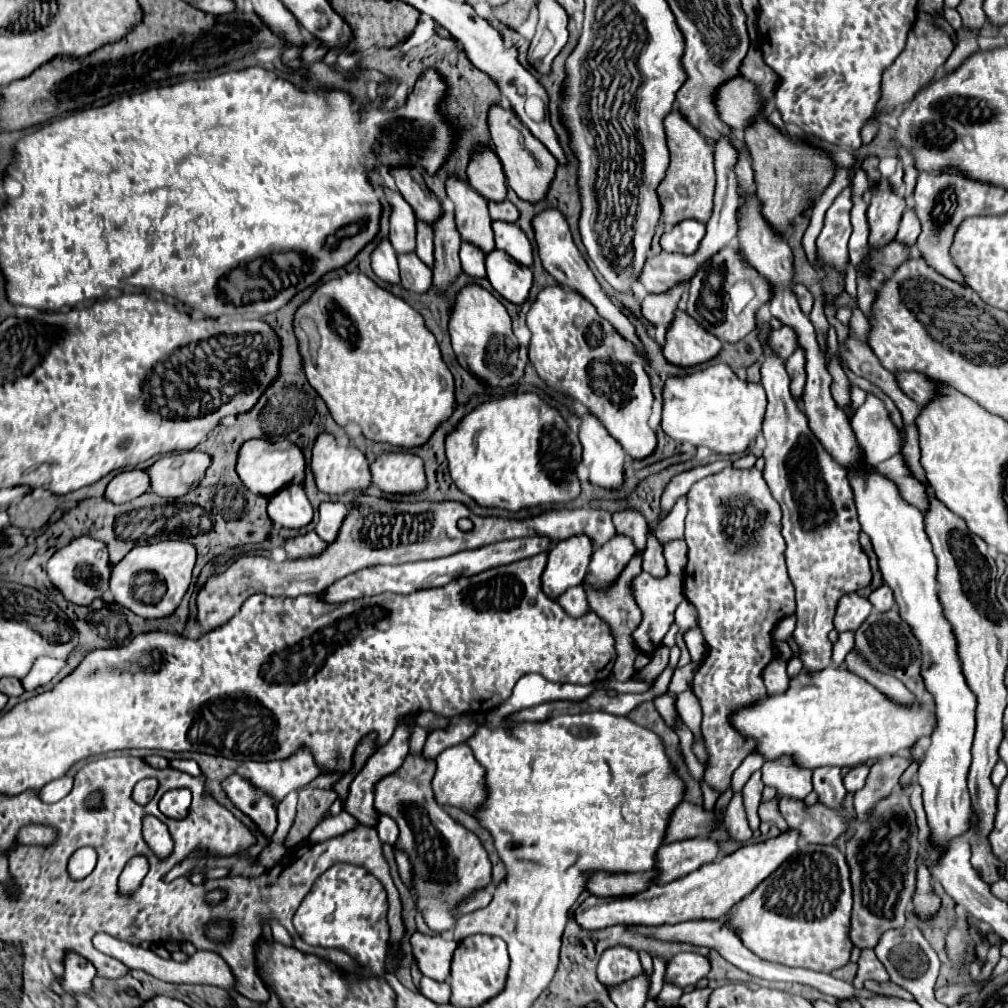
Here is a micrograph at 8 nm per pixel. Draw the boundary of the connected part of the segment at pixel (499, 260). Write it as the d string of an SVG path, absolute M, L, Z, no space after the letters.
M492 250L486 254L486 278L492 288L506 300L522 304L528 298L532 286L532 270L512 262L502 250Z

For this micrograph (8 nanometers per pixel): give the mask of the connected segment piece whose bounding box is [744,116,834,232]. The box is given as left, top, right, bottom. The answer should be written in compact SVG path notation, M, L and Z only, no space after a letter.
M764 116L744 132L744 138L752 156L756 194L762 202L762 214L778 232L784 232L800 210L806 210L830 184L834 162L822 150L816 150L798 138L784 136Z

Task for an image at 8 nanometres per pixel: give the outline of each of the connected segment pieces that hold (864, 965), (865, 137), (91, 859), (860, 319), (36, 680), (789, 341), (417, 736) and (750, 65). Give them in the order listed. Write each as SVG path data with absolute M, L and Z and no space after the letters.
M862 950L860 960L858 960L858 976L856 976L856 980L852 984L856 988L862 988L864 980L882 980L882 982L890 980L888 972L884 970L882 962L876 958L874 950Z
M870 120L868 121L861 130L861 139L863 144L870 143L876 136L879 130L879 121Z
M92 847L78 849L69 859L68 872L70 877L80 880L88 876L97 863L97 853Z
M855 306L852 310L852 318L850 318L850 328L852 328L852 334L856 336L856 338L860 338L862 342L868 342L866 340L866 328L868 328L868 322L866 322L866 318L864 318L864 314L862 314L862 310Z
M44 656L44 658L38 658L34 664L32 664L32 670L22 678L22 686L24 690L36 690L44 684L48 684L56 674L58 670L64 666L64 660L56 660L56 658L50 658L50 656Z
M788 326L774 330L768 336L768 342L770 342L772 350L776 350L776 354L780 354L780 358L784 358L784 360L796 350L796 334Z
M416 725L411 733L409 754L420 754L428 737L426 730Z
M750 46L742 66L740 66L740 72L744 78L748 78L750 82L758 84L760 88L760 94L762 98L768 102L773 98L773 89L770 89L770 85L777 85L779 78L777 74L764 62L762 54L760 54L760 48L758 46Z

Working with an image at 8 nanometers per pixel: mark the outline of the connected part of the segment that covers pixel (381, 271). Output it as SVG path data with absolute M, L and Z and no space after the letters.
M384 238L380 240L380 244L372 250L370 254L372 260L372 270L378 278L390 282L390 284L398 284L400 282L400 270L398 270L398 260L396 260L396 252L392 248L392 244Z

